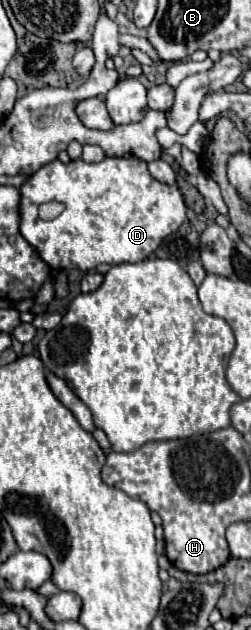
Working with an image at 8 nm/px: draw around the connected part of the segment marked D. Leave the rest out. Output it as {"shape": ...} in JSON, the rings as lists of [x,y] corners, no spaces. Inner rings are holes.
{"shape":[[[106,157],[100,163],[84,163],[82,159],[62,163],[52,161],[38,169],[22,187],[22,201],[20,201],[20,233],[22,237],[38,249],[40,257],[52,267],[52,269],[80,269],[80,271],[92,271],[100,263],[118,265],[118,263],[136,263],[152,255],[164,237],[174,233],[186,219],[186,205],[180,197],[180,191],[176,185],[166,185],[156,181],[150,173],[144,161],[136,157],[118,159],[118,157]],[[48,201],[60,201],[66,203],[66,209],[62,215],[58,215],[52,221],[42,221],[38,217],[38,207]]]}

